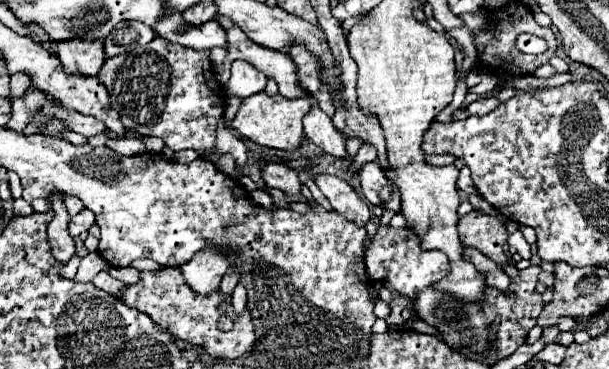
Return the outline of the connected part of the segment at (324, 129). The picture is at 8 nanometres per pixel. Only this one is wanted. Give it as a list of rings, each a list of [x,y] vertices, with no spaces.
[[[318,105],[312,107],[310,115],[304,119],[304,131],[306,137],[312,139],[312,143],[324,149],[324,153],[334,155],[338,159],[346,157],[346,139],[340,131],[336,131],[330,117],[324,115],[324,111],[320,111]]]

